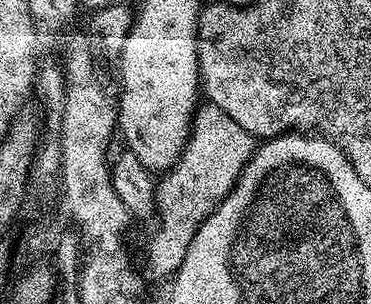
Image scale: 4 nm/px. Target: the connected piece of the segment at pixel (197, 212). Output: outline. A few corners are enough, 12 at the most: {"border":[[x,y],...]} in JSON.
{"border":[[217,104],[155,187],[147,266],[170,279],[257,140]]}

